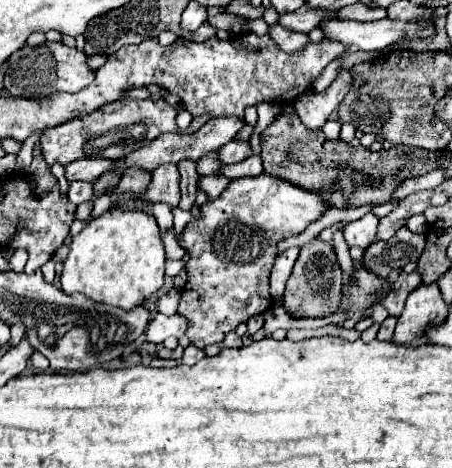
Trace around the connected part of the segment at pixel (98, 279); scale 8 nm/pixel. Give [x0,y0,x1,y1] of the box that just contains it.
[61,207,165,309]

